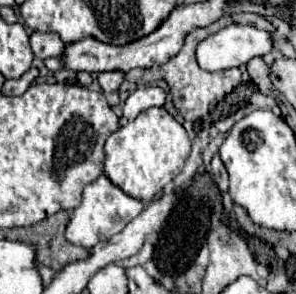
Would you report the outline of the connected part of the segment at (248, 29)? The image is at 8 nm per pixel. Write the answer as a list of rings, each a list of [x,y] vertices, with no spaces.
[[[251,25],[223,27],[215,35],[209,35],[197,45],[197,63],[205,71],[223,71],[231,67],[241,67],[257,55],[271,51],[269,31],[255,29]]]

